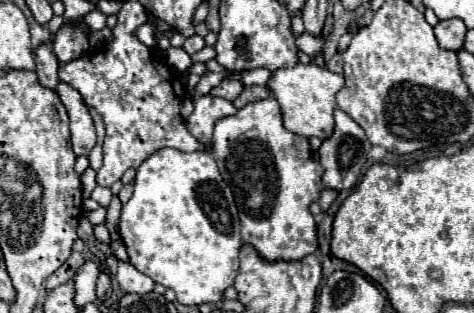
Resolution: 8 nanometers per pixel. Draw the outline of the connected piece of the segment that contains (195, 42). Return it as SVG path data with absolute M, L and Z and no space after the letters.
M195 34L186 39L186 43L184 43L184 51L186 51L186 53L188 53L189 55L192 55L203 49L205 46L206 45L204 39Z

